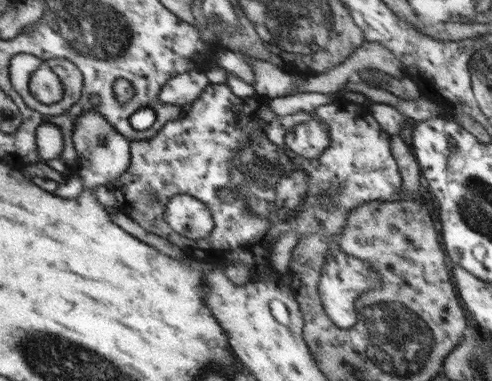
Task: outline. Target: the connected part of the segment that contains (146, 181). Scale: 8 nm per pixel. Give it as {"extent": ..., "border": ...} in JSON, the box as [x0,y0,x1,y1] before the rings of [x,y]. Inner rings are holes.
{"extent":[105,82,404,328],"border":[[[209,82],[200,96],[190,104],[182,119],[164,123],[152,138],[129,141],[131,163],[128,169],[105,187],[116,199],[116,210],[135,220],[146,232],[178,246],[182,252],[184,248],[180,246],[184,246],[184,240],[174,240],[180,236],[164,220],[165,204],[177,194],[187,194],[199,200],[210,211],[213,227],[207,237],[189,239],[186,248],[198,260],[210,265],[244,263],[252,281],[264,280],[274,271],[268,257],[280,233],[294,231],[300,239],[314,233],[324,236],[328,252],[324,257],[317,291],[329,320],[338,328],[350,328],[357,319],[355,300],[363,292],[375,288],[381,280],[370,263],[348,258],[337,246],[336,236],[344,230],[346,218],[354,207],[366,202],[404,200],[404,194],[398,194],[402,184],[396,162],[390,153],[389,134],[373,119],[368,108],[353,97],[338,98],[331,103],[318,105],[312,111],[299,110],[296,114],[286,116],[274,114],[267,102],[261,97],[232,94],[226,84]],[[314,117],[327,124],[328,146],[316,158],[291,155],[283,143],[284,135],[293,126]],[[222,188],[235,192],[237,200],[230,204],[222,200]]]}

